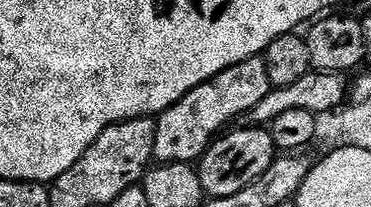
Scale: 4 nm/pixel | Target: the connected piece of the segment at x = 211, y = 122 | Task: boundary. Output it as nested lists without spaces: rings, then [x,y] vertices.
[[[262,57],[246,59],[197,85],[181,101],[177,101],[155,119],[155,140],[153,156],[159,163],[190,163],[203,158],[217,136],[234,121],[238,115],[246,116],[271,91],[269,73]]]

